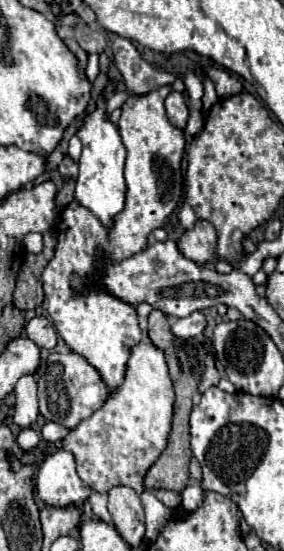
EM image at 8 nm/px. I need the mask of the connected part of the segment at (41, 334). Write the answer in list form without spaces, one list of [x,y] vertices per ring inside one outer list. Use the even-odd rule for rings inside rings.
[[[34,316],[26,324],[26,334],[32,342],[36,342],[40,348],[54,348],[56,346],[56,330],[44,316]]]

